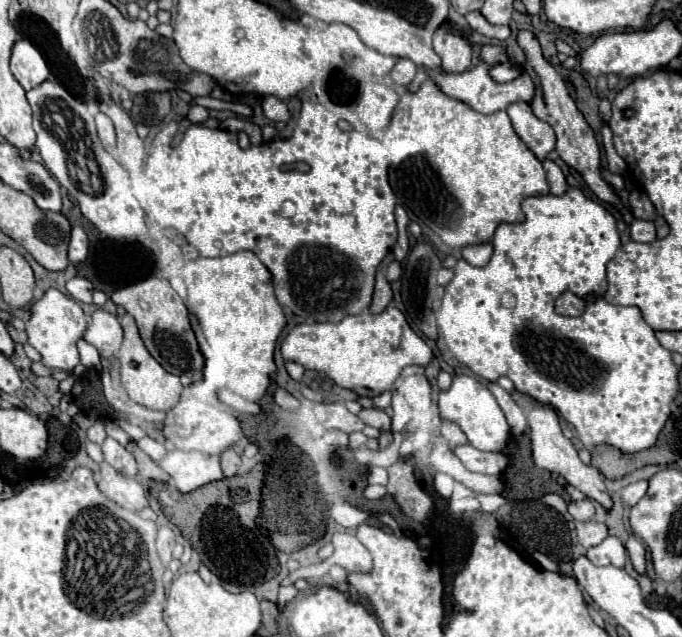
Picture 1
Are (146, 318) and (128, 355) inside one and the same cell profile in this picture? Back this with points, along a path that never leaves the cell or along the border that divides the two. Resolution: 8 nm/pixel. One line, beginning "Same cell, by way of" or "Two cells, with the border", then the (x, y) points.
Two cells, with the border (127, 313), (131, 314), (137, 323), (141, 338), (151, 356), (167, 372), (177, 375), (184, 381)

